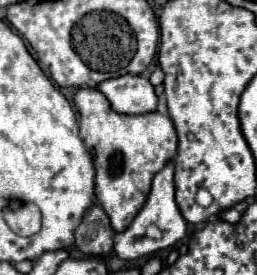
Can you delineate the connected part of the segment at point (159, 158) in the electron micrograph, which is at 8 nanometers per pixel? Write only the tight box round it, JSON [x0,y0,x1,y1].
[75,89,177,231]

